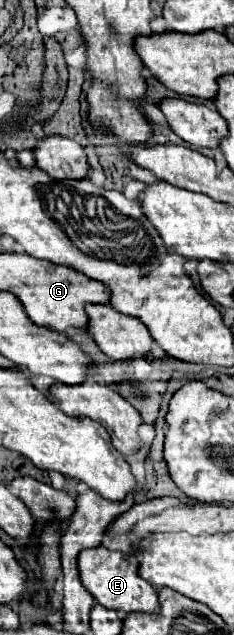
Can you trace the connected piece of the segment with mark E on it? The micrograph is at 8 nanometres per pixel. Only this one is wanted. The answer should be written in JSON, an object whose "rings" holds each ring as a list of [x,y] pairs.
{"rings":[[[95,546],[95,550],[83,550],[83,554],[79,554],[79,576],[83,588],[91,592],[101,606],[121,612],[159,612],[157,592],[137,574],[137,566],[139,558],[135,554],[109,550],[105,546]]]}

